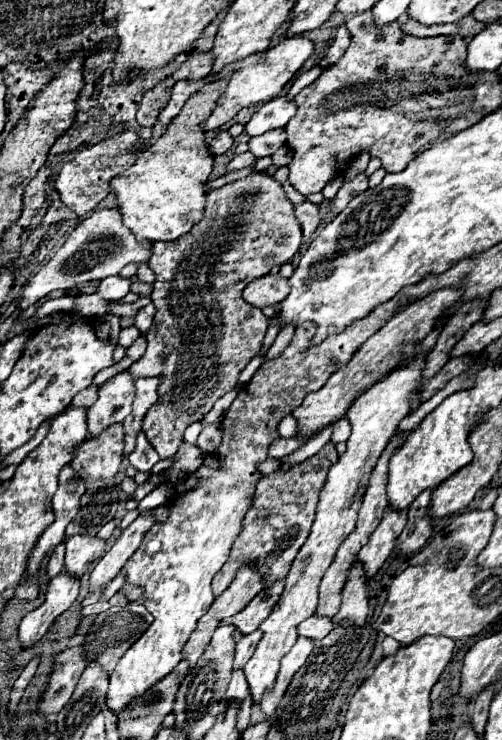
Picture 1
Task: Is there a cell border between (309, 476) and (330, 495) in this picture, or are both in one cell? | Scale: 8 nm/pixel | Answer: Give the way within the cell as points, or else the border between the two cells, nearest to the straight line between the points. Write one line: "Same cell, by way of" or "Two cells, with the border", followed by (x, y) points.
Two cells, with the border (291, 565), (309, 537), (316, 518), (321, 490), (327, 481), (331, 466), (338, 462), (339, 456)

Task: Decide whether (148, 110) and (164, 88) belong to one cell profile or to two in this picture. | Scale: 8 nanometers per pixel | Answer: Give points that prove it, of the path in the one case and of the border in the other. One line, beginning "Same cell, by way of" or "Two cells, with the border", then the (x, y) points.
Same cell, by way of (152, 97)

